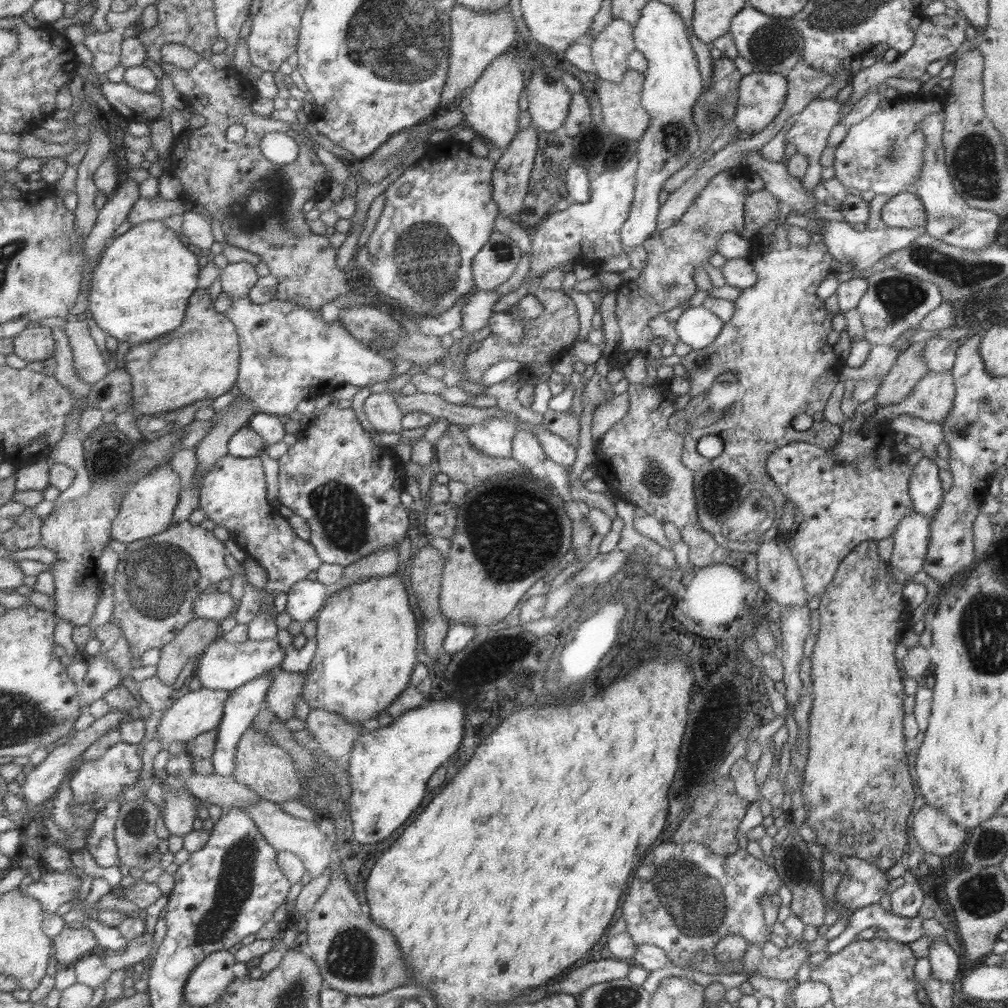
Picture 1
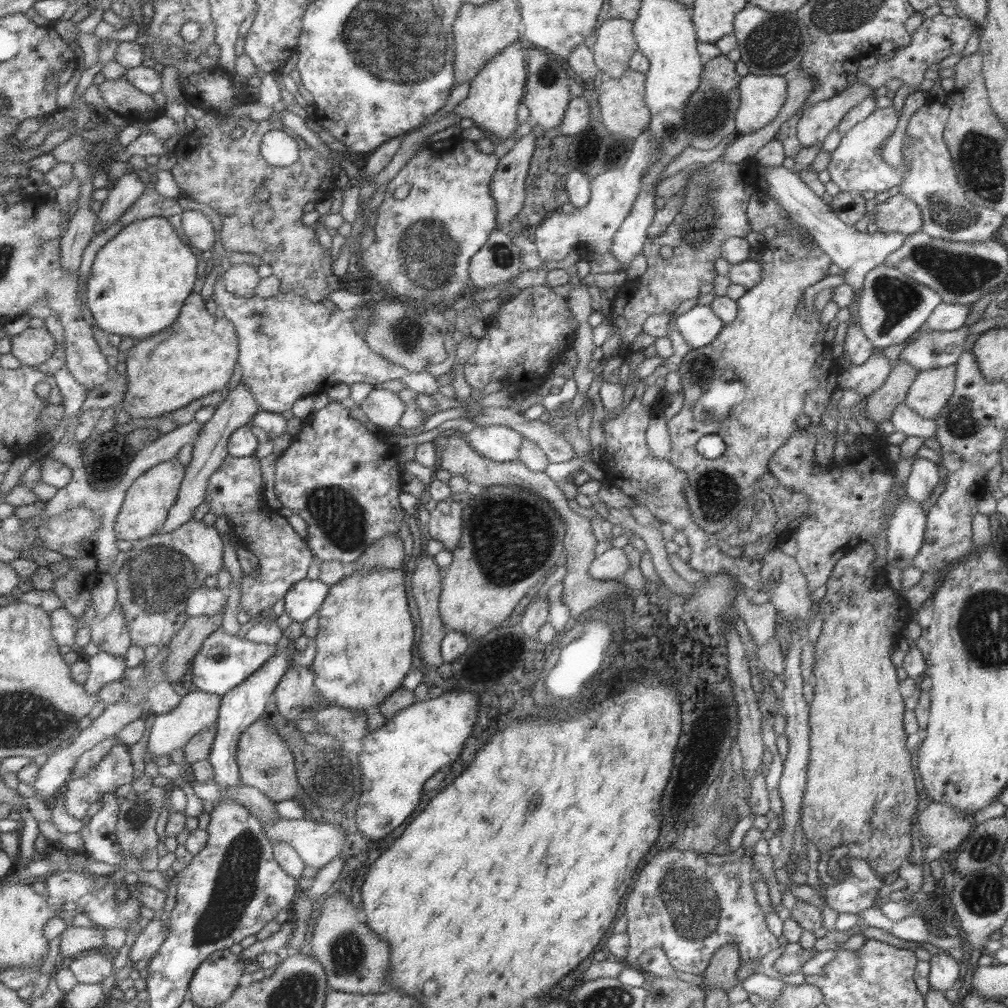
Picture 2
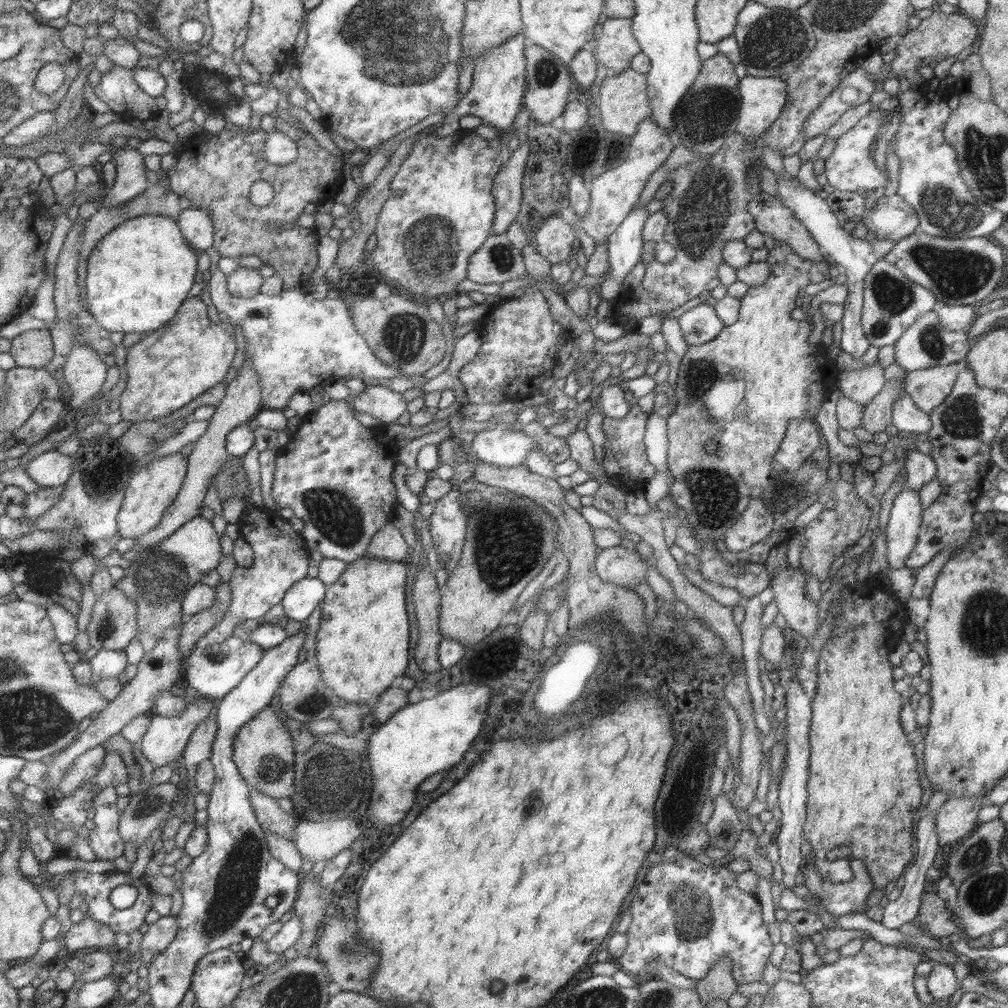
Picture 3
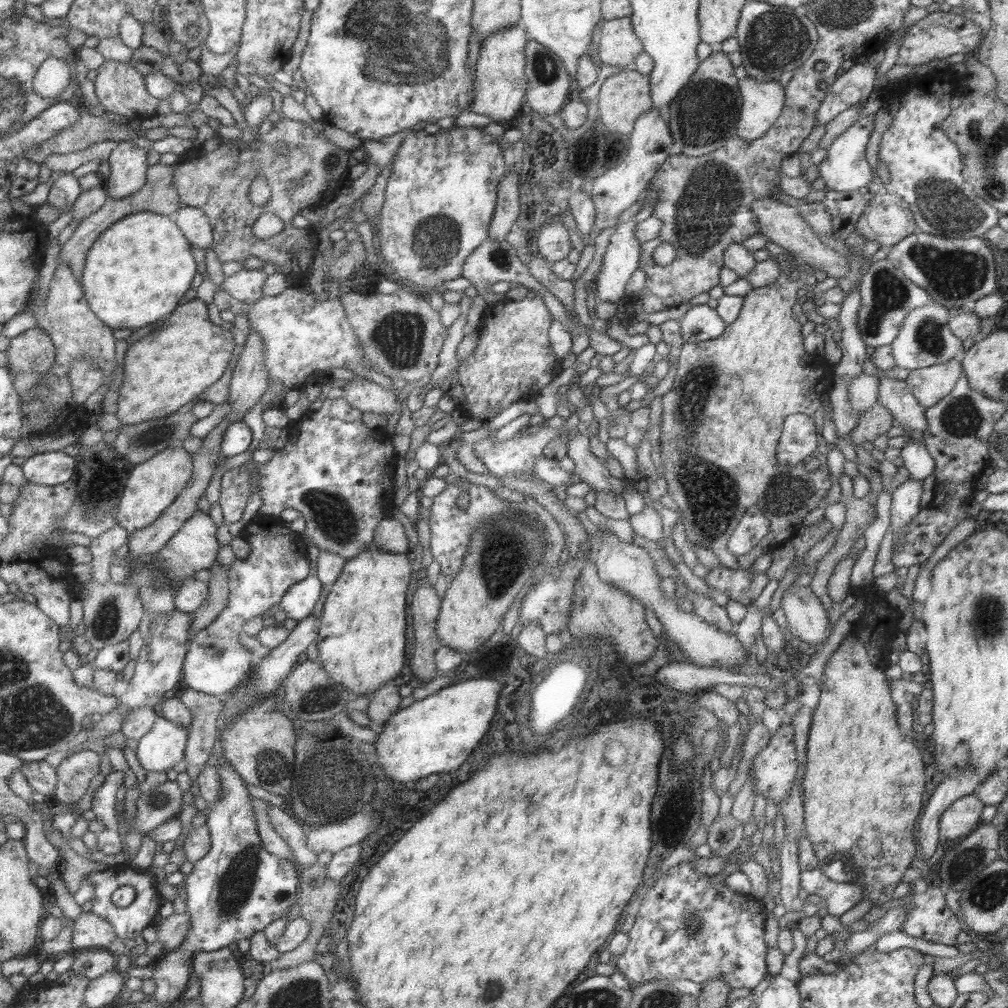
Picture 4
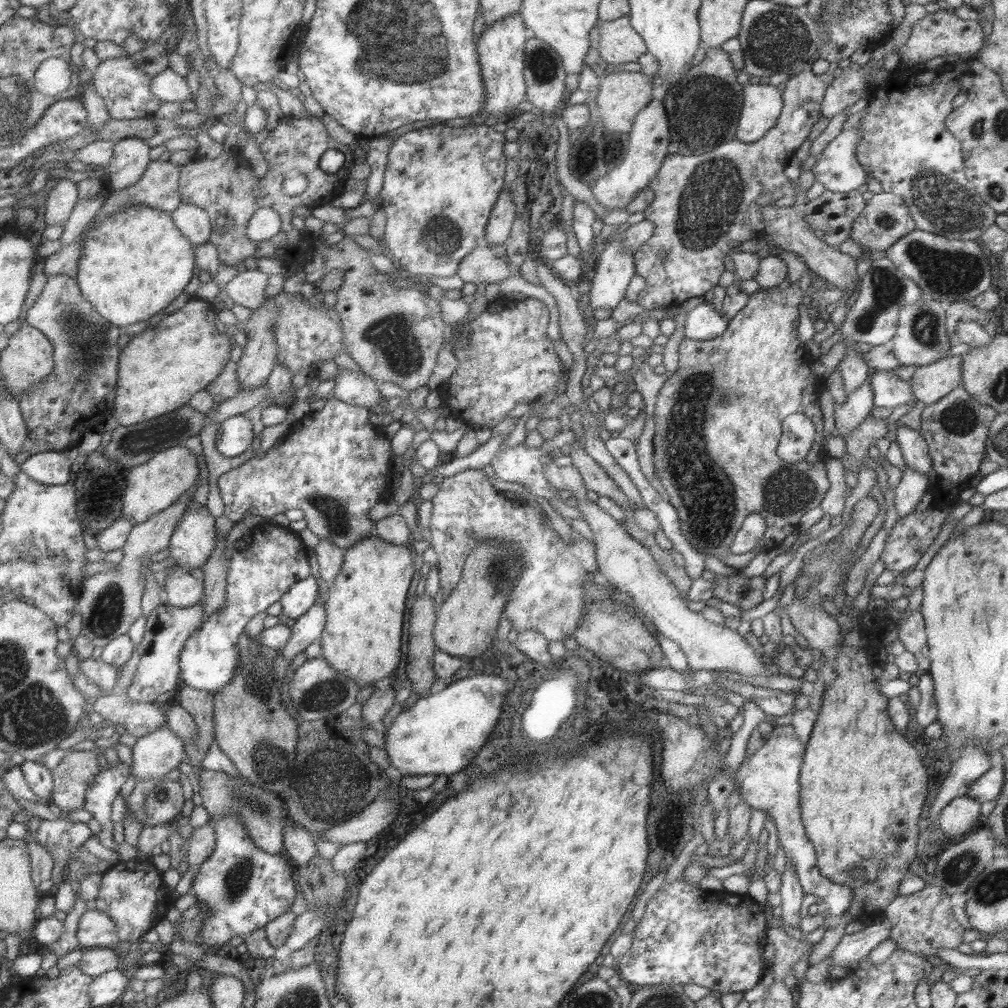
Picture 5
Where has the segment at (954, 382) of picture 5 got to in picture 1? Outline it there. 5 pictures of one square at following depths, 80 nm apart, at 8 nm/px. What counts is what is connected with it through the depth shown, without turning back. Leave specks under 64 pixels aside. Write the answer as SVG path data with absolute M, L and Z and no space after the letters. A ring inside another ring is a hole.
M927 371L902 401L887 406L876 406L874 417L889 421L904 414L941 424L952 407L954 396L953 377L950 371Z

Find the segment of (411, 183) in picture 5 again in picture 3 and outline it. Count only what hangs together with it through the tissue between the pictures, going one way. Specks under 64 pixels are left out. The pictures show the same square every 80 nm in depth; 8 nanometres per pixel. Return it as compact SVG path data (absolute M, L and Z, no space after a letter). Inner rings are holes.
M459 129L444 137L436 133L419 135L410 144L408 155L401 161L390 182L391 192L401 194L393 194L385 200L377 216L373 235L377 237L377 245L371 253L366 254L364 264L391 289L395 286L395 290L403 288L411 294L434 298L441 298L441 294L458 294L455 285L466 278L468 259L491 235L495 214L492 182L505 163L505 155L497 148L490 148L487 141L471 130Z

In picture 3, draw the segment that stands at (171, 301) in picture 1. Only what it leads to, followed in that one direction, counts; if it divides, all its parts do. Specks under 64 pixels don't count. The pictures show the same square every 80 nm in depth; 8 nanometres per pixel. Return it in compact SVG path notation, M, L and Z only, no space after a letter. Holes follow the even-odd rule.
M144 214L109 232L88 261L86 300L103 328L112 332L152 333L163 328L188 299L197 278L197 254L170 217Z

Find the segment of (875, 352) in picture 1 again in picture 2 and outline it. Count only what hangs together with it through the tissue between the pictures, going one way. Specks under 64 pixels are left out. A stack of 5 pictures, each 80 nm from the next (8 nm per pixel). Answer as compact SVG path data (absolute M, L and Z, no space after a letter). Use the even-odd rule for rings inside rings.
M883 352L871 354L860 365L851 364L841 369L837 375L837 387L841 390L851 388L864 402L866 396L870 396L884 383L890 370L889 360L883 356Z

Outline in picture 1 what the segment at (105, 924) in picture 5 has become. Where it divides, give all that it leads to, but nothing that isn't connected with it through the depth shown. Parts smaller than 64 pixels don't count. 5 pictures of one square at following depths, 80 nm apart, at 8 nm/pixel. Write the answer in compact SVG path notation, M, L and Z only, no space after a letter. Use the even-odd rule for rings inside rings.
M69 925L54 938L54 948L58 965L64 964L69 968L98 952L100 944L92 930L81 925Z

